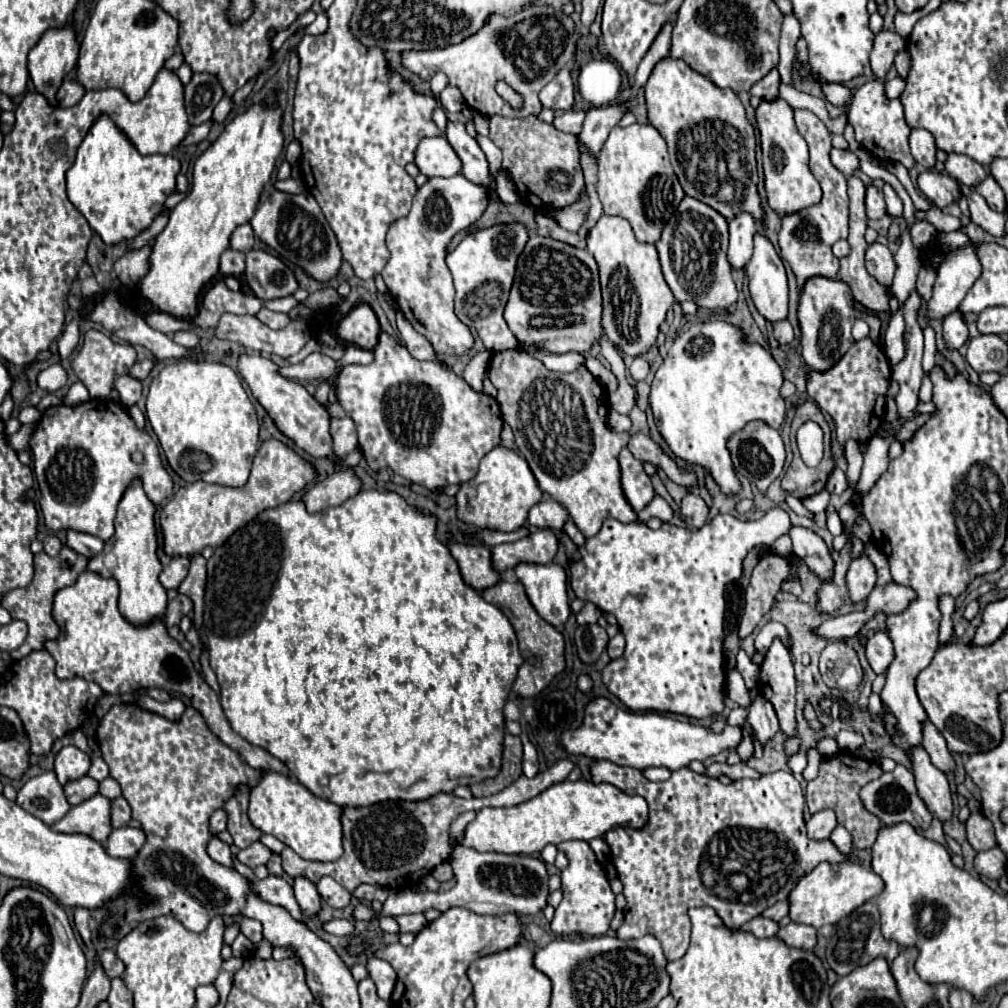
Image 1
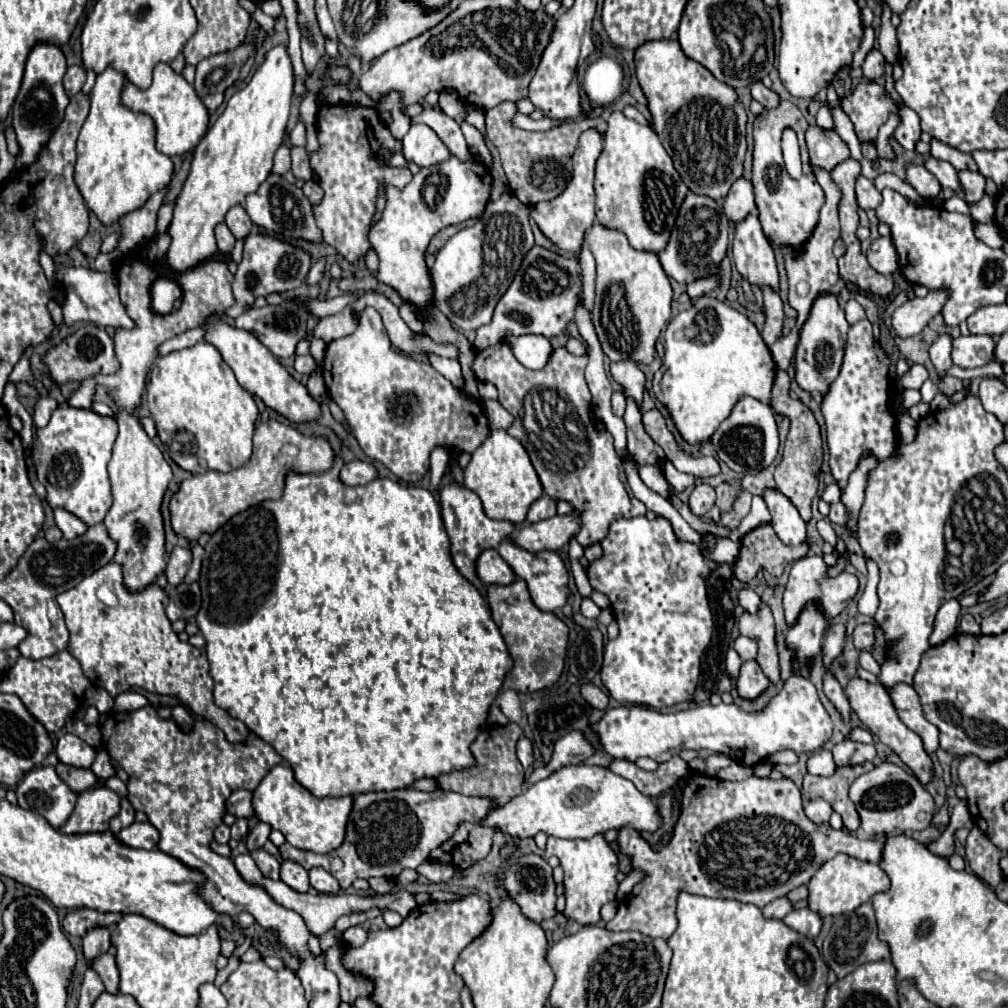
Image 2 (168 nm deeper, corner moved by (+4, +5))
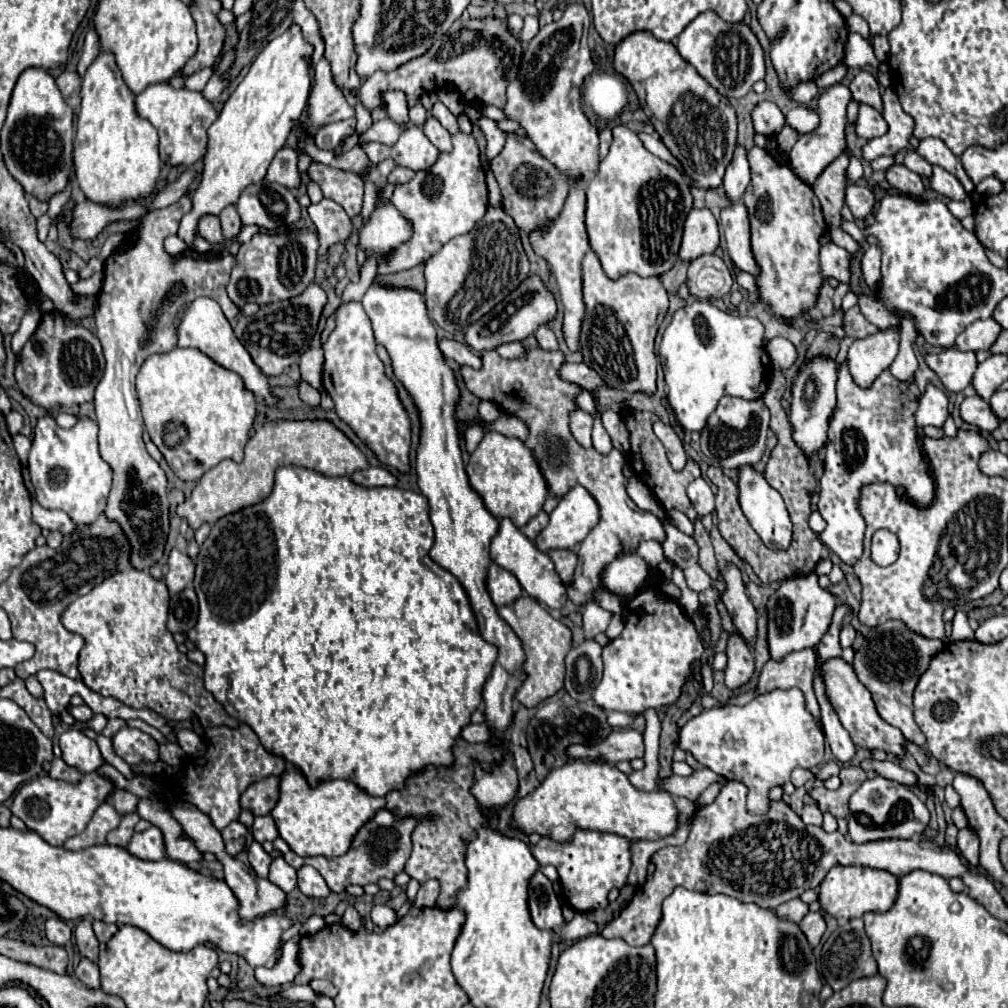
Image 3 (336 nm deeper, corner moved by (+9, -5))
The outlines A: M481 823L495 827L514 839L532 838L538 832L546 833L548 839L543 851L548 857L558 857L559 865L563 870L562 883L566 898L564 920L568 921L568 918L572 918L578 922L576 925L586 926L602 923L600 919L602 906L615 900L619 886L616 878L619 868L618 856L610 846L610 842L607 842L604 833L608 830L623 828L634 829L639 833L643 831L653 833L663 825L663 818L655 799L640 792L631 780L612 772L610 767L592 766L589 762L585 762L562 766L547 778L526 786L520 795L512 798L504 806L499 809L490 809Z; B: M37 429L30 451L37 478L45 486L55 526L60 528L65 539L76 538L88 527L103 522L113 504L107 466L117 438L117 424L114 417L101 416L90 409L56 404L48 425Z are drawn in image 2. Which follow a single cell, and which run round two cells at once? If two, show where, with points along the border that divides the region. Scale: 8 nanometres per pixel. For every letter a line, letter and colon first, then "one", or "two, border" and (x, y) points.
A: two, border (603, 833), (595, 833), (585, 839), (567, 839), (555, 835), (548, 836)
B: two, border (52, 508), (63, 507), (74, 513), (88, 526)

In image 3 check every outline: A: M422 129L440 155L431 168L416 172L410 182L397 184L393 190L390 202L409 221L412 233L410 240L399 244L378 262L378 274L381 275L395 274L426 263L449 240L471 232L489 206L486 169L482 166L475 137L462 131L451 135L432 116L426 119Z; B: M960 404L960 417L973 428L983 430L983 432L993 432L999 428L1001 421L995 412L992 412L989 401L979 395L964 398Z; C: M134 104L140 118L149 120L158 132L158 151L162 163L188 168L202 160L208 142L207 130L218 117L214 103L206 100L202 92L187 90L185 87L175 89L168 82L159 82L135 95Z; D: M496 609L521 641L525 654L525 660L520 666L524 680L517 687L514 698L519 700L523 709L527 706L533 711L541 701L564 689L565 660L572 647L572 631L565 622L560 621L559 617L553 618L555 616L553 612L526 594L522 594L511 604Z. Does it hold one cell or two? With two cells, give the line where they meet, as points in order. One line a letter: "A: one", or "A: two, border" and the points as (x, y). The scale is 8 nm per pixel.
A: two, border (452, 135), (451, 150), (440, 153)
B: one
C: one
D: one

